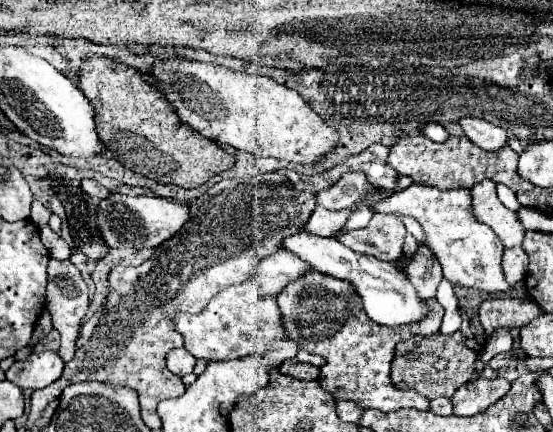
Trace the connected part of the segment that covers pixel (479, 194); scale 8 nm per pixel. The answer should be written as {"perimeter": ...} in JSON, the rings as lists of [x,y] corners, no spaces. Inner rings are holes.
{"perimeter":[[[490,180],[478,182],[470,188],[472,206],[470,212],[478,222],[488,224],[496,236],[502,240],[506,248],[520,246],[524,240],[524,228],[518,222],[516,214],[502,206],[502,202],[496,196],[496,184]]]}

